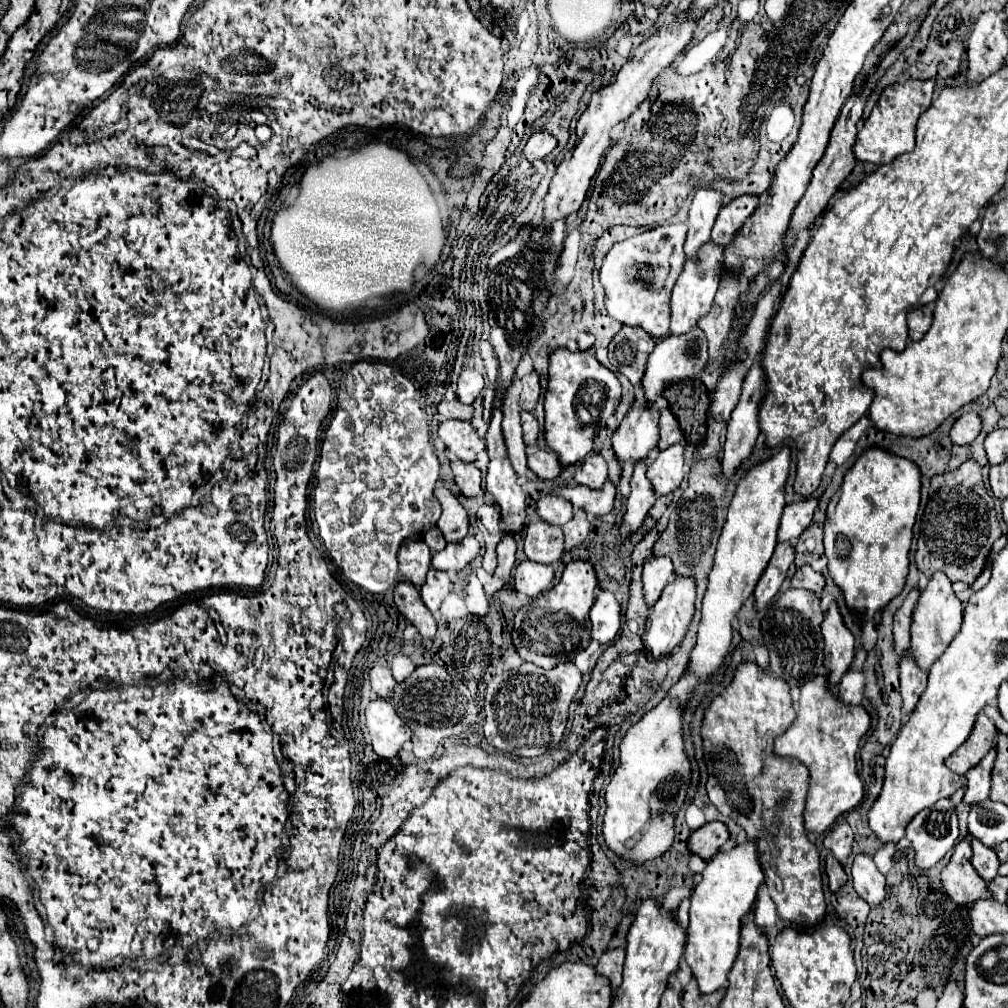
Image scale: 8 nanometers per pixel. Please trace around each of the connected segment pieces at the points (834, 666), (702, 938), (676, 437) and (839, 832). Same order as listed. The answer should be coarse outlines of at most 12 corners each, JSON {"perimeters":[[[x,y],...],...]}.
{"perimeters":[[[835,603],[821,623],[823,665],[835,687],[853,661],[855,639]],[[747,841],[693,889],[685,961],[705,995],[727,985],[763,873]],[[663,397],[655,403],[661,411],[659,449],[683,441],[683,431]],[[847,821],[835,823],[823,845],[843,863],[853,847]]]}

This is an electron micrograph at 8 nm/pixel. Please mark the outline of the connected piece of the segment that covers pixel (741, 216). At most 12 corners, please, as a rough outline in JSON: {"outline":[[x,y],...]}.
{"outline":[[757,195],[723,205],[711,239],[727,245],[759,207]]}

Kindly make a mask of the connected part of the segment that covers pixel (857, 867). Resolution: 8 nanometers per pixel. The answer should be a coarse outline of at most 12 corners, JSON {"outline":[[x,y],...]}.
{"outline":[[869,855],[853,861],[853,889],[877,907],[887,897],[885,877]]}

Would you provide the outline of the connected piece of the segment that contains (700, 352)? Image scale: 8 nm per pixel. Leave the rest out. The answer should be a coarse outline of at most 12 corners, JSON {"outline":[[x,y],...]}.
{"outline":[[663,337],[647,361],[647,403],[675,379],[699,379],[707,339]]}

